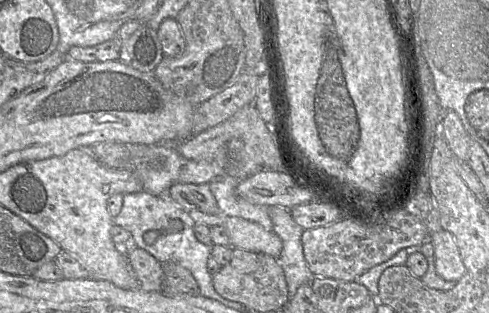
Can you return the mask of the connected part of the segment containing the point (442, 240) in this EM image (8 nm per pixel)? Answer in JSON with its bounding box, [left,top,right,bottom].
[430,229,466,282]

